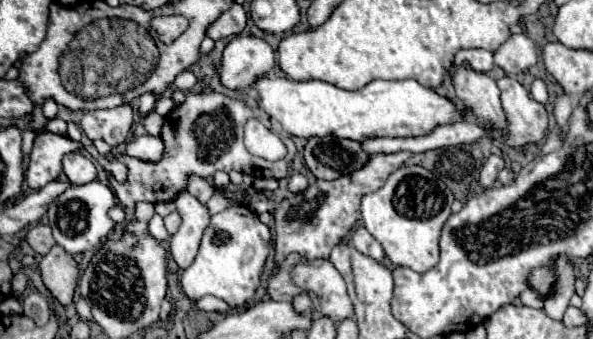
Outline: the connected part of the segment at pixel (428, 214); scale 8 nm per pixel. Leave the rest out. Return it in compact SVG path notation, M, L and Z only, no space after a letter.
M409 165L397 169L379 191L369 193L361 199L361 215L365 217L363 221L365 229L381 243L385 255L393 265L411 267L413 271L423 273L435 267L435 263L439 261L439 235L441 235L441 227L451 215L451 203L453 203L453 193L437 175L433 175L431 171L419 165Z

